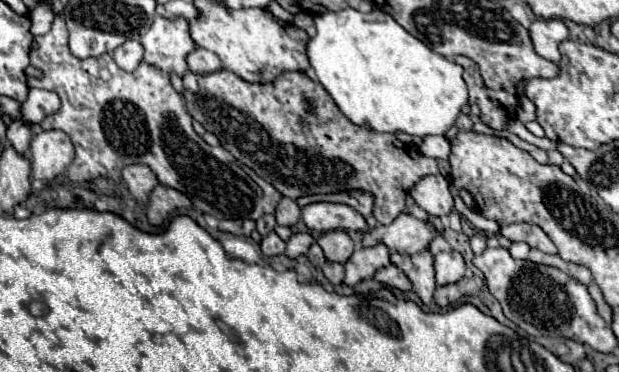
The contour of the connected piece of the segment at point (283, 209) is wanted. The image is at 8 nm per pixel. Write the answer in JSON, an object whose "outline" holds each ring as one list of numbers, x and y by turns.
{"outline":[[281,197,279,205,277,205,277,211,275,211,275,217,277,217,279,225,289,225,291,227,301,219,301,209,299,209,297,201,293,201,289,197]]}

